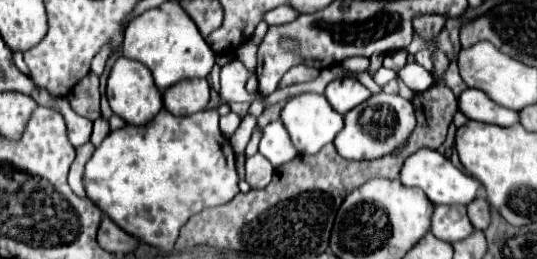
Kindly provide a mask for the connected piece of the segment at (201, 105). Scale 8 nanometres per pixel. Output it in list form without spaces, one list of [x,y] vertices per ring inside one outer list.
[[[182,79],[164,91],[164,107],[172,115],[192,115],[206,109],[210,85],[206,79]]]

